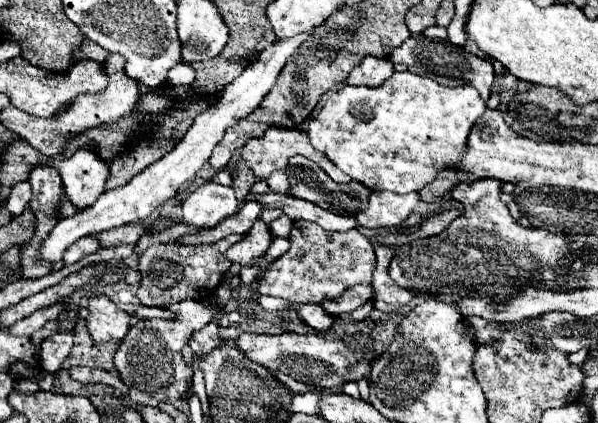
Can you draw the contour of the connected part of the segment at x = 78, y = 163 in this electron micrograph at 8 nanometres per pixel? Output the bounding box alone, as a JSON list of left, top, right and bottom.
[58,145,108,209]

